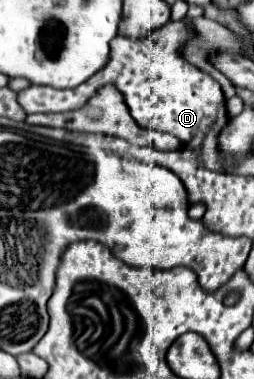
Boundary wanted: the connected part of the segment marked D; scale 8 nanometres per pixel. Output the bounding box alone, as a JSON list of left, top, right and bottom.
[18,17,236,173]

